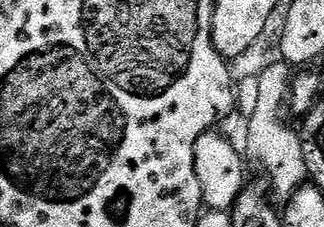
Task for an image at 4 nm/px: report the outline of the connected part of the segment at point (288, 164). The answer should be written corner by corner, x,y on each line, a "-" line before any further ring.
283,60
276,62
266,67
258,80
256,100
246,132
245,151
249,155
258,154
266,170
265,177
268,179
271,191
275,195
282,195
282,198
289,198
307,181
308,169
304,143
299,133
295,129
292,130
283,118
284,110
286,114
287,96
294,72
287,62

